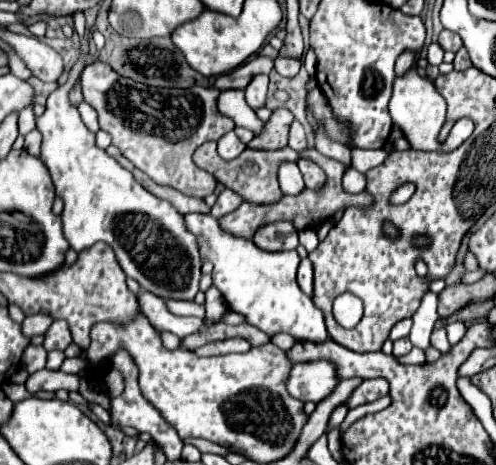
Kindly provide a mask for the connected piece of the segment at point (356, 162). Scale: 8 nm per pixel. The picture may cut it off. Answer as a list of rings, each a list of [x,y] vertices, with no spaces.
[[[354,149],[352,151],[352,167],[356,167],[360,173],[366,173],[370,167],[382,165],[390,151],[378,149],[378,151],[366,151],[366,149]]]

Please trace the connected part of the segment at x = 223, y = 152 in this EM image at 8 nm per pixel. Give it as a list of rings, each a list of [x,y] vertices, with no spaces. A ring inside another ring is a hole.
[[[234,131],[226,133],[220,141],[218,141],[218,153],[222,159],[230,161],[230,159],[236,159],[236,155],[240,155],[242,151],[246,149],[246,145],[238,139],[238,135]]]

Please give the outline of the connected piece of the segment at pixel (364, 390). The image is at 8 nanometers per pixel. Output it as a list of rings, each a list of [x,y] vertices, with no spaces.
[[[382,377],[366,379],[366,381],[362,381],[360,387],[354,389],[354,393],[348,397],[346,405],[348,405],[348,409],[354,409],[358,405],[372,403],[372,401],[388,395],[388,387],[390,387],[390,383],[386,383],[386,379],[382,379]]]

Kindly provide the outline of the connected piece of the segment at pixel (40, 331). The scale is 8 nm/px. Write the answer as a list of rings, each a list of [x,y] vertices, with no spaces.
[[[28,315],[22,323],[22,335],[24,337],[36,337],[36,335],[44,335],[46,329],[50,327],[52,319],[48,315]]]

